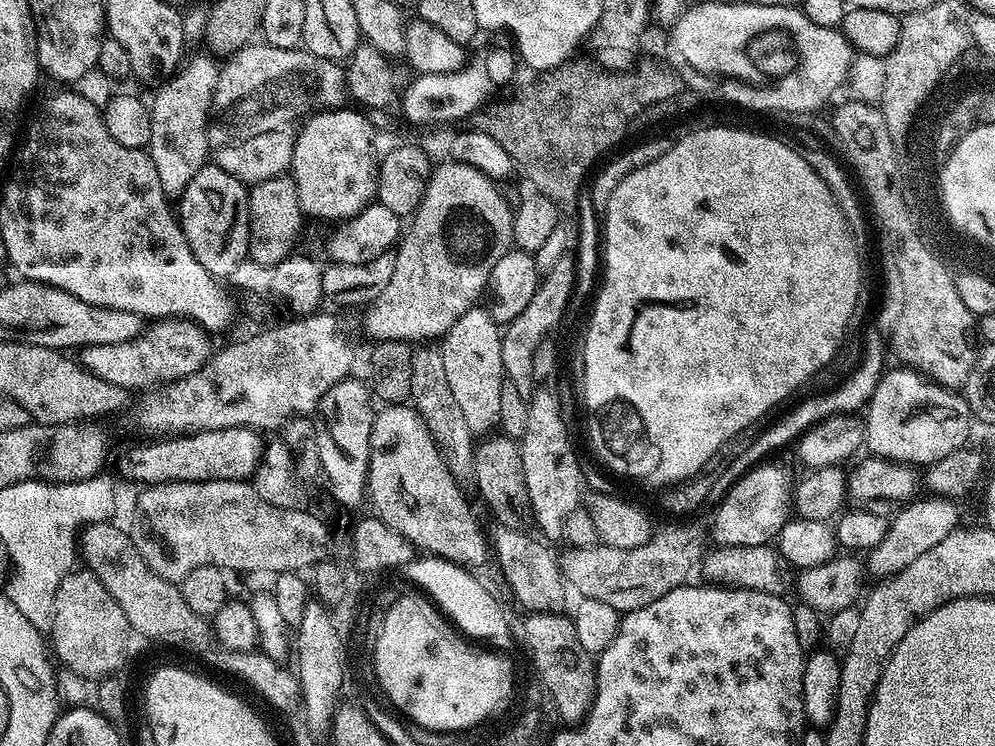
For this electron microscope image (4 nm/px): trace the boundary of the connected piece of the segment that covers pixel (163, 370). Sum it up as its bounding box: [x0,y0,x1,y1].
[79,318,213,390]

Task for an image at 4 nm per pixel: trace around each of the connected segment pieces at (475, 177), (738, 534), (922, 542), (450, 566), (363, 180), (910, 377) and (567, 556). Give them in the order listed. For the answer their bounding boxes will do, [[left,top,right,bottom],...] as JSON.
[[363,163,514,342],[712,462,794,546],[866,498,961,578],[406,557,510,649],[290,106,378,222],[862,366,974,466],[558,526,707,614]]

